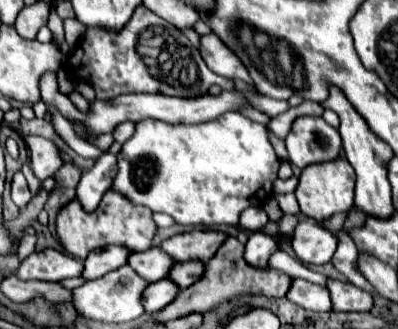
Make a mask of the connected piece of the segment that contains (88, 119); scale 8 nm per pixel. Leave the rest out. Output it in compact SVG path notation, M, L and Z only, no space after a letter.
M55 72L51 74L45 74L41 78L41 96L43 96L43 102L47 106L55 106L69 122L73 124L81 124L87 132L87 136L99 136L99 134L107 134L107 132L113 132L121 122L141 122L141 120L147 120L147 118L153 118L153 120L161 120L161 122L167 122L167 124L201 124L201 122L209 122L209 120L215 120L217 116L229 112L229 110L237 110L239 106L243 104L249 104L245 100L243 94L239 94L237 90L235 92L223 92L219 96L201 96L201 98L171 98L171 96L163 96L163 94L121 94L119 98L111 98L111 100L95 100L87 112L79 112L73 102L63 96L59 92L59 86L57 86L57 76Z

